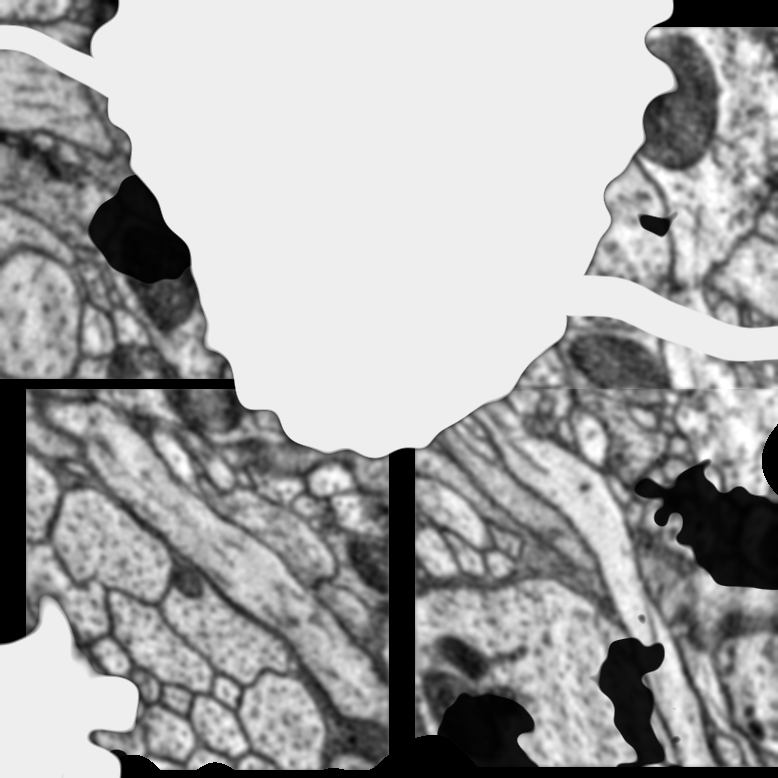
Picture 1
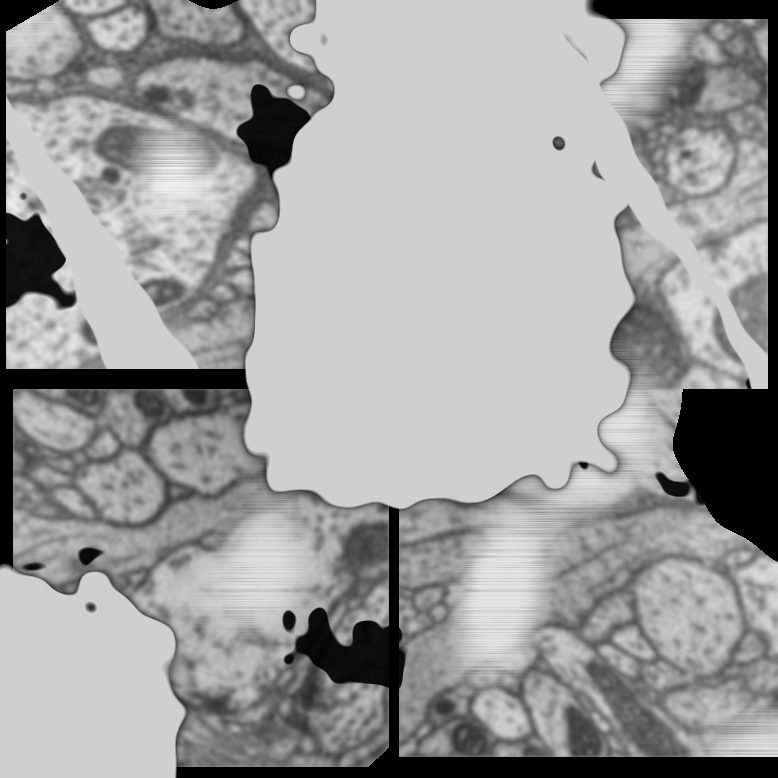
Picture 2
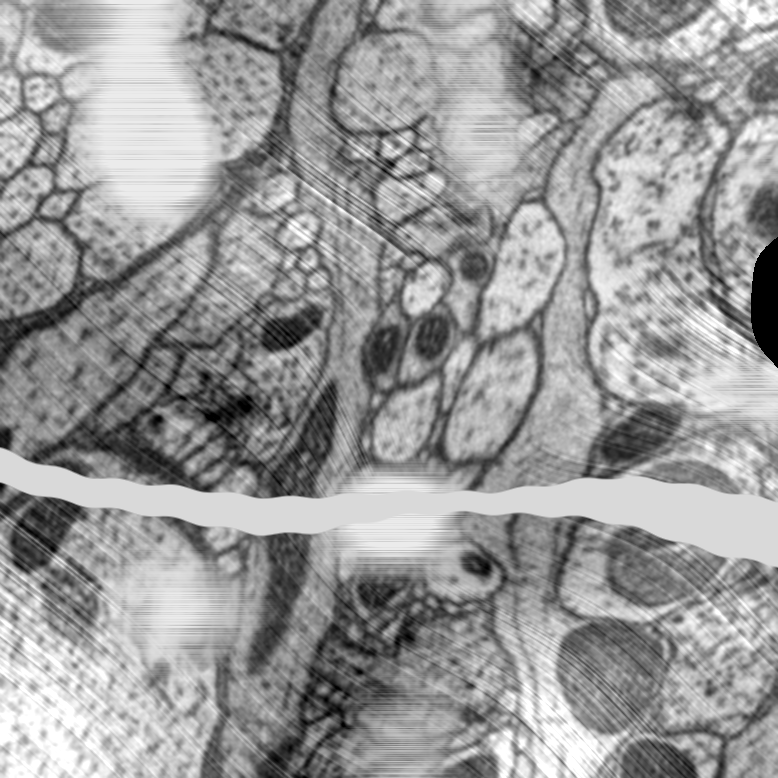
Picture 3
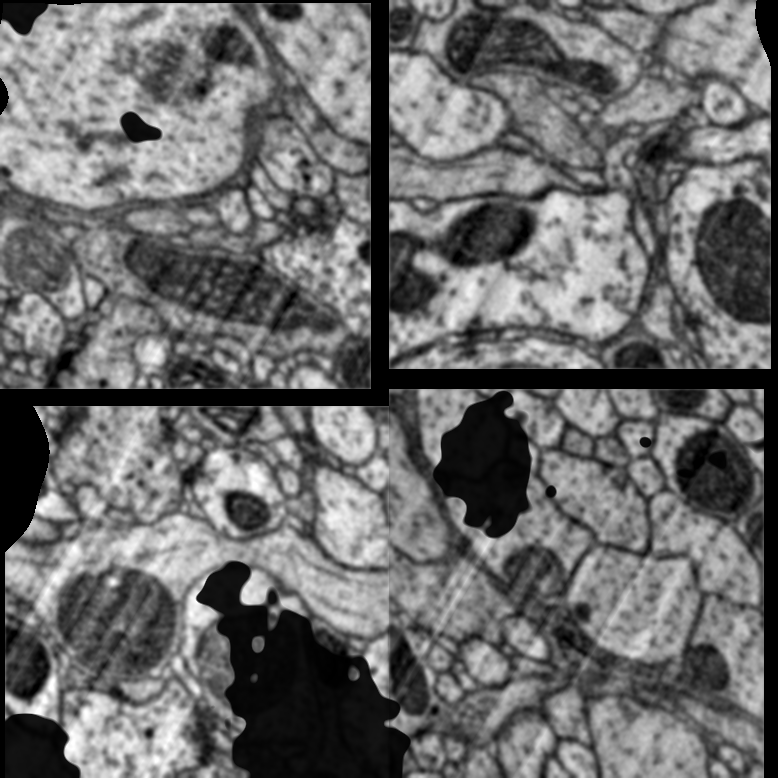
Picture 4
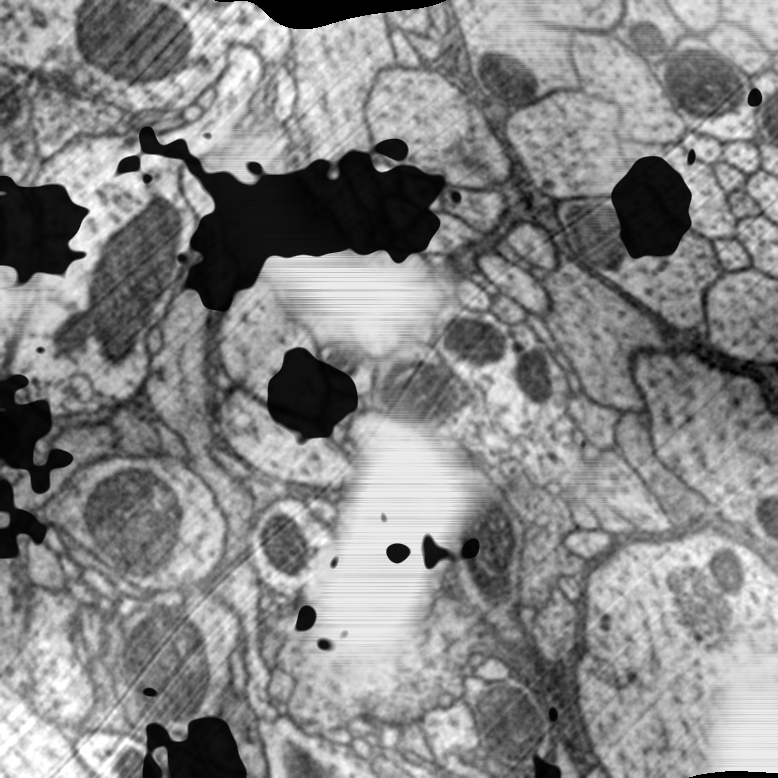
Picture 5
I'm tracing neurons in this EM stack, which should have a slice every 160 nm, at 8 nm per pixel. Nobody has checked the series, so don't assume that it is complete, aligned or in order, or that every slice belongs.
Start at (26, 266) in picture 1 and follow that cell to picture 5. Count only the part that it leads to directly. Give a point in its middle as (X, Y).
(425, 127)

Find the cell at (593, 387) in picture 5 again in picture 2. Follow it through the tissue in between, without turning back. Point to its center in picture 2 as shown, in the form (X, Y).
(444, 560)

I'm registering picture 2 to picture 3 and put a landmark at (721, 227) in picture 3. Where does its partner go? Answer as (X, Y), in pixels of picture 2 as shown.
(358, 615)

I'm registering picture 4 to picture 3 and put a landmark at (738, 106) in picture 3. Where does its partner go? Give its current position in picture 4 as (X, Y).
(630, 339)

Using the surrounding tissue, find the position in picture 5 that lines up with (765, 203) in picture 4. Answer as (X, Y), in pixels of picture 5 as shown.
(191, 8)

